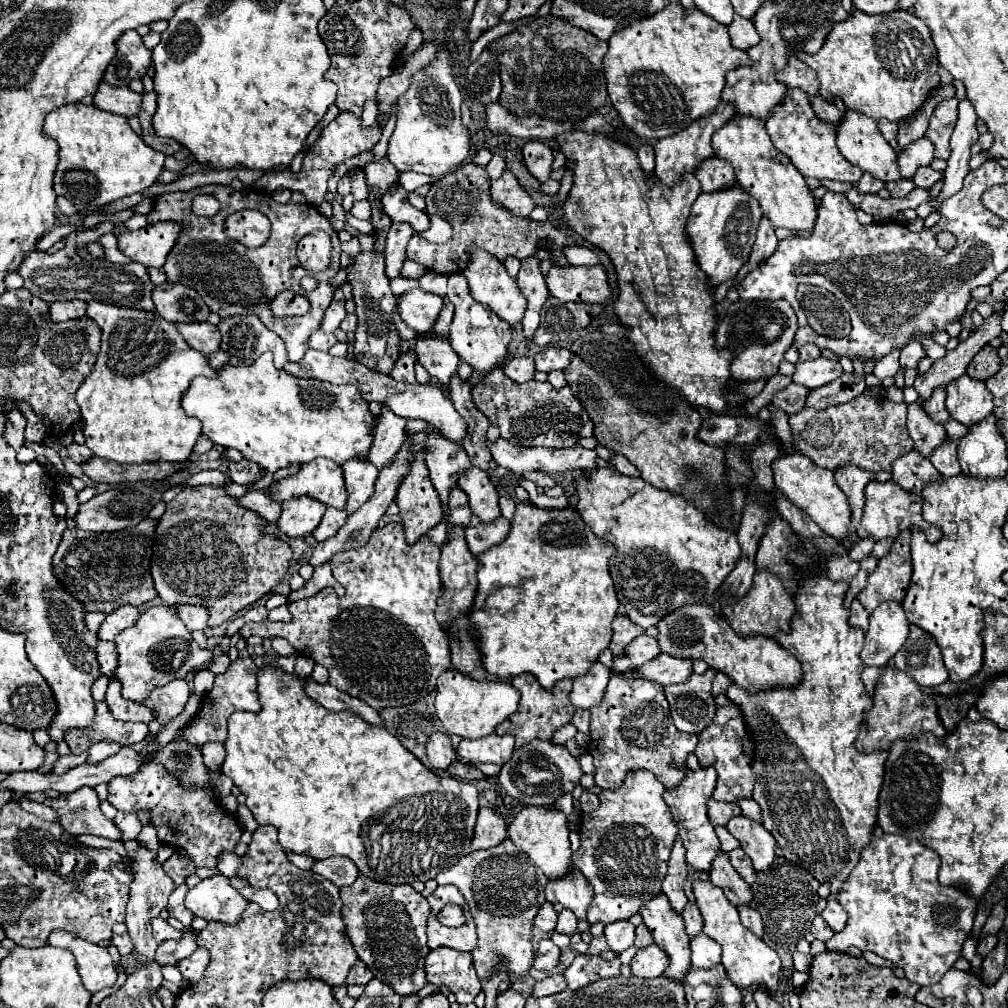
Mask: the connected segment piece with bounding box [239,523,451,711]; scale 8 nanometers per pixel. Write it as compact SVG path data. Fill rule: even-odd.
M387 523L373 531L371 539L351 551L337 553L331 559L331 571L337 583L343 587L343 595L335 587L327 587L311 599L289 603L291 621L281 623L247 623L239 629L241 639L251 635L259 637L283 637L295 651L311 657L315 663L329 671L329 683L351 697L359 697L367 705L379 709L409 705L423 699L435 689L437 677L451 667L449 631L435 621L435 607L441 597L441 575L439 575L441 551L423 535L417 543L409 545L405 539L405 527L401 523Z

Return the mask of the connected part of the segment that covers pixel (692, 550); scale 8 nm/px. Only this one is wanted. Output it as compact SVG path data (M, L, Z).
M599 467L597 471L591 471L591 481L585 481L583 475L577 479L577 495L579 503L575 509L581 519L585 519L601 539L611 541L617 547L617 553L609 561L615 591L619 603L625 607L625 615L643 629L657 625L663 617L685 605L709 603L741 557L737 535L733 531L715 527L715 523L697 511L697 507L683 495L657 489L643 479L621 475L609 467Z

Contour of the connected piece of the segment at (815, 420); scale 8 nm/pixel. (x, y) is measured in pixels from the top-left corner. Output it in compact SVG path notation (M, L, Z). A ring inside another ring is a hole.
M865 397L845 405L833 405L825 411L803 409L789 417L793 447L801 455L811 457L819 467L837 471L843 465L855 465L861 471L879 473L891 471L891 463L913 449L913 439L909 439L907 427L907 403L893 403L885 397Z

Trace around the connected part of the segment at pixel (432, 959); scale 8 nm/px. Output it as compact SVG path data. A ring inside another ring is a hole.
M449 947L431 949L425 959L425 971L429 983L447 985L459 1003L473 1003L481 993L481 981L475 973L471 953Z

